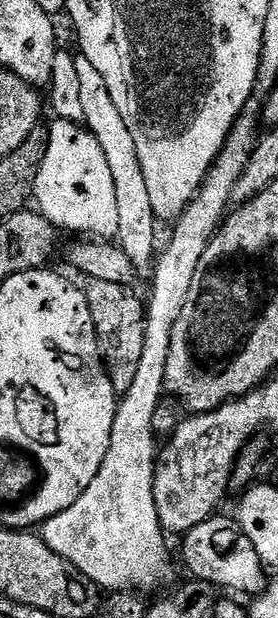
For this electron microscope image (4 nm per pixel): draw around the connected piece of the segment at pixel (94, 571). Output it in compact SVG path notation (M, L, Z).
M252 104L246 105L244 107L243 113L240 115L239 118L237 118L236 123L232 125L232 130L230 133L228 133L228 138L224 141L224 146L220 149L220 154L218 157L216 157L216 161L213 162L211 168L208 169L208 174L204 177L204 182L200 186L200 190L197 194L195 194L194 197L192 197L192 203L184 209L184 213L181 214L179 218L175 219L174 226L176 226L176 231L173 232L172 239L170 239L168 242L168 247L166 247L164 251L163 249L161 249L159 251L158 257L155 259L154 269L151 271L150 274L150 276L152 276L152 295L150 295L149 298L146 298L146 317L144 320L144 347L142 348L142 361L140 361L138 364L138 373L134 375L134 384L130 384L130 392L126 392L119 399L118 405L116 407L116 415L114 416L114 428L112 429L112 435L110 436L110 448L106 452L106 460L102 460L102 468L98 468L98 476L94 476L94 480L90 480L90 488L86 488L86 492L82 492L82 496L78 496L78 500L74 500L74 504L70 504L70 508L66 508L66 512L58 512L58 516L54 516L50 520L46 520L42 527L42 537L44 542L46 544L50 544L50 548L54 548L54 552L58 552L58 556L62 556L66 560L70 560L70 564L74 564L74 568L78 568L80 572L86 575L86 577L89 578L91 582L95 582L97 587L99 587L99 589L104 592L128 592L131 590L136 592L145 592L144 590L152 590L155 588L155 586L162 585L163 582L166 581L167 578L170 577L172 574L172 558L170 555L168 555L167 544L164 543L164 538L166 539L166 531L164 527L160 525L160 521L158 520L158 508L154 504L154 476L156 475L156 463L158 461L158 445L156 446L156 442L158 442L158 436L152 430L152 425L154 424L154 412L162 404L162 398L160 398L160 394L163 395L165 393L164 377L166 376L166 360L170 356L170 336L172 335L172 329L174 328L174 320L178 320L178 315L182 312L182 304L186 302L186 295L190 292L190 284L194 284L194 272L198 268L198 260L202 260L202 252L206 252L206 248L210 244L210 240L212 239L213 234L215 234L216 231L219 229L220 223L224 220L226 213L229 211L230 205L228 206L228 202L231 203L233 201L232 189L235 188L238 184L238 176L242 176L243 170L246 168L247 162L251 158L252 150L255 148L257 143L258 131L256 132L256 118L258 122L258 110L257 107L255 110L253 106L254 105Z

